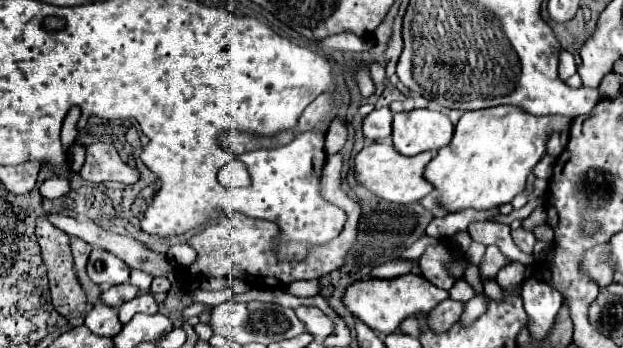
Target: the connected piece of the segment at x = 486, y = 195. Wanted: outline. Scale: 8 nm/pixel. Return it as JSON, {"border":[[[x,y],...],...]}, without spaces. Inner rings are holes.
{"border":[[[515,106],[465,112],[455,126],[451,144],[441,148],[423,172],[423,178],[439,192],[443,216],[465,208],[491,210],[511,202],[525,190],[527,176],[543,158],[547,136],[553,130],[569,130],[569,124],[571,120],[565,116],[531,116]]]}

